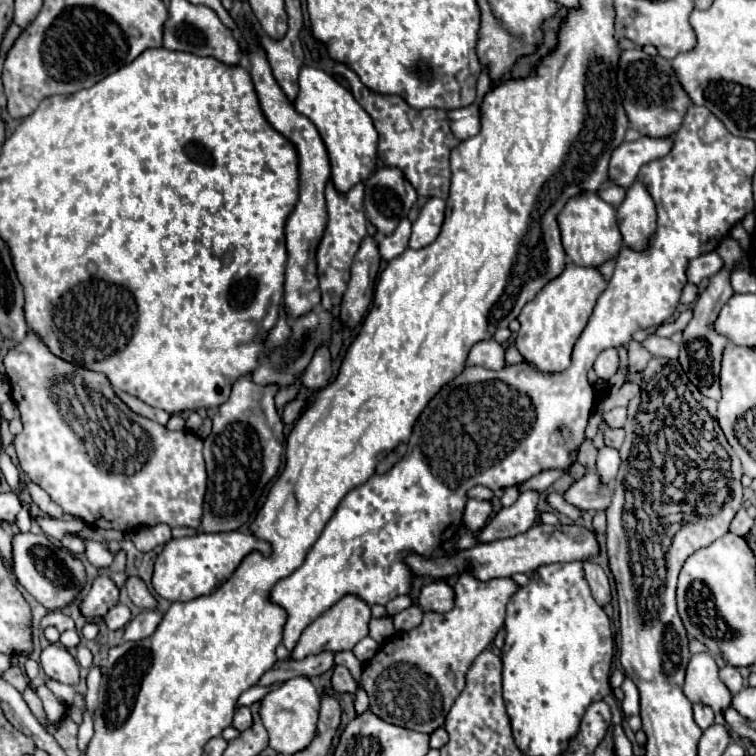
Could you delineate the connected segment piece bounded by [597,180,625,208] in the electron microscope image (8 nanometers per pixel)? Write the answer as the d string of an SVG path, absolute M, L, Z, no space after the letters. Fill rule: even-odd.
M605 182L601 188L599 188L599 192L597 192L607 204L611 204L613 208L617 208L619 206L619 202L623 200L623 196L625 196L625 190L621 188L621 186L617 186L615 182Z

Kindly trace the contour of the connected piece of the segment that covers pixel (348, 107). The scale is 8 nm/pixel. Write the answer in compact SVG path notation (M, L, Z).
M303 66L299 72L299 94L295 108L319 128L331 160L331 180L339 192L347 192L375 170L379 134L371 122L371 116L355 102L353 94L335 80L335 76L315 66Z

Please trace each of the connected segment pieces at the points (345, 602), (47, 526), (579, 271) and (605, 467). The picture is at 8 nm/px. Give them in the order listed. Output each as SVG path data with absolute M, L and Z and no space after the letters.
M345 594L335 606L331 606L313 624L307 626L307 630L301 634L295 650L291 652L291 658L303 660L305 656L317 654L323 650L353 650L355 644L369 634L370 620L371 608L369 608L369 604L355 594Z
M33 516L33 520L41 526L41 530L47 536L53 536L57 540L61 540L65 534L73 534L73 532L81 532L83 530L83 522L81 520L59 520L59 518L51 518L51 516Z
M567 264L563 274L555 280L551 280L537 296L535 300L527 302L519 314L521 330L517 332L515 346L519 354L525 358L525 362L537 366L541 372L557 374L567 370L571 364L571 352L573 346L583 332L593 306L599 298L599 294L605 290L605 280L601 278L597 268L583 268L575 264Z
M603 448L599 450L599 456L597 456L597 464L595 464L595 472L599 474L601 482L603 484L609 484L613 482L617 470L619 470L619 452L613 450L613 448Z

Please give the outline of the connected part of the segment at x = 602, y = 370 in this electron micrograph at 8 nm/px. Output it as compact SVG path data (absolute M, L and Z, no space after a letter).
M607 348L607 350L603 350L603 352L597 356L597 360L595 360L595 364L593 364L593 370L597 372L597 376L599 376L601 380L609 380L609 378L615 374L617 366L619 366L617 350L615 350L615 348Z

